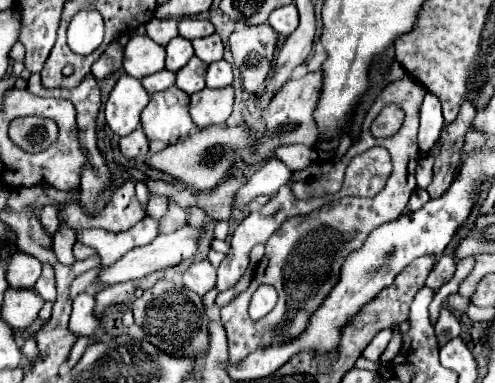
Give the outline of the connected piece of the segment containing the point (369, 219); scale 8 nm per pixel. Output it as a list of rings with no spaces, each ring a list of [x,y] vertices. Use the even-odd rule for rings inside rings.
[[[408,74],[404,78],[388,84],[382,90],[382,94],[378,96],[378,100],[374,102],[374,106],[370,108],[370,112],[366,114],[360,140],[350,146],[350,150],[346,152],[346,156],[342,160],[326,160],[326,162],[318,162],[318,164],[314,162],[308,168],[292,174],[292,180],[288,184],[290,184],[292,192],[296,194],[296,198],[312,198],[312,196],[338,192],[342,188],[344,170],[346,170],[348,162],[354,156],[370,150],[372,146],[386,148],[392,158],[392,174],[380,194],[376,194],[372,198],[332,200],[330,204],[322,206],[320,210],[316,210],[308,216],[294,216],[294,218],[286,220],[280,226],[280,230],[274,232],[274,236],[266,242],[264,258],[256,266],[256,272],[260,276],[252,278],[252,284],[248,286],[248,290],[238,294],[228,306],[222,308],[222,326],[228,334],[230,360],[242,360],[244,356],[248,356],[248,352],[254,352],[256,348],[266,348],[266,346],[280,344],[284,340],[298,336],[304,330],[304,326],[308,324],[310,314],[318,308],[318,304],[322,304],[324,296],[332,290],[334,282],[338,280],[342,256],[350,254],[352,250],[358,250],[374,228],[382,226],[384,222],[392,222],[402,214],[402,210],[406,208],[406,204],[416,188],[414,172],[416,172],[416,166],[420,160],[416,134],[418,134],[418,110],[420,110],[420,100],[424,98],[424,92],[426,92],[426,88],[420,82],[412,80]],[[390,104],[404,110],[406,116],[404,116],[402,128],[394,136],[376,138],[376,136],[372,136],[370,126],[372,126],[374,118],[380,114],[380,110]],[[262,284],[274,286],[278,290],[280,298],[278,298],[278,304],[274,306],[274,310],[266,318],[254,322],[248,316],[248,304],[250,304],[250,298],[256,292],[256,288]]]

